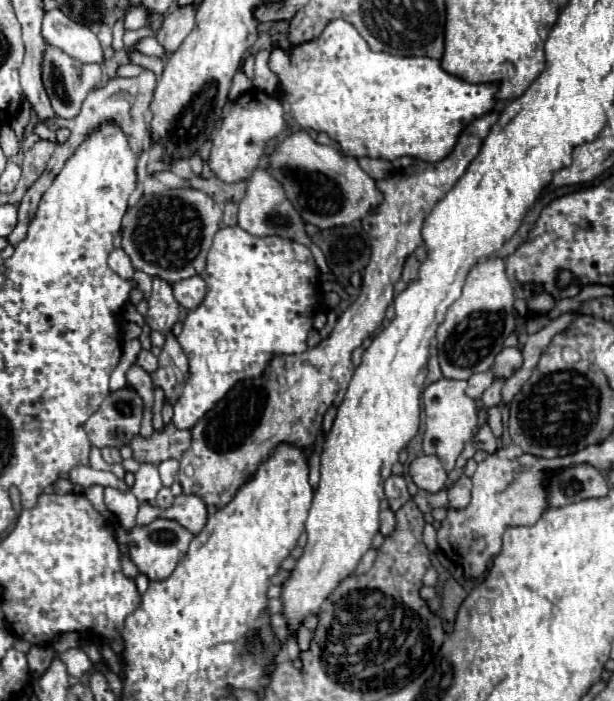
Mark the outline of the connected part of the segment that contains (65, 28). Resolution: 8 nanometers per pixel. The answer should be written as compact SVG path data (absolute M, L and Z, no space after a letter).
M47 10L43 16L43 38L79 62L103 62L103 48L97 36L83 24L73 22L61 10Z

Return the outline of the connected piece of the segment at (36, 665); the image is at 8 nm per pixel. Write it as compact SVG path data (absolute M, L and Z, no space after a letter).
M33 646L27 654L29 660L29 670L37 672L37 674L45 674L45 670L51 666L55 658L55 652L51 648L43 648L43 646Z

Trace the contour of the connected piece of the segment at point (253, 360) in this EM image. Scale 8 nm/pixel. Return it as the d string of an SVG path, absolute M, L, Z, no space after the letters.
M225 226L215 234L201 278L209 288L207 296L197 310L188 312L183 322L183 332L177 338L189 358L189 380L175 404L173 414L173 424L179 430L193 428L193 424L237 382L263 376L271 358L305 352L307 334L313 328L313 312L319 302L319 268L307 246L295 240L283 240L283 236L251 236L239 226Z

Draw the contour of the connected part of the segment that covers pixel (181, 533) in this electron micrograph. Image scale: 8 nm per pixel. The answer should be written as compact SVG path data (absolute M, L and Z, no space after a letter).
M155 518L151 524L135 526L129 532L125 532L123 528L117 528L115 534L117 534L119 544L123 544L123 552L131 556L131 560L137 564L139 572L147 574L149 580L165 580L167 576L171 576L171 572L175 570L179 560L185 556L189 542L193 540L193 534L187 528L183 528L179 522L167 520L167 518Z

